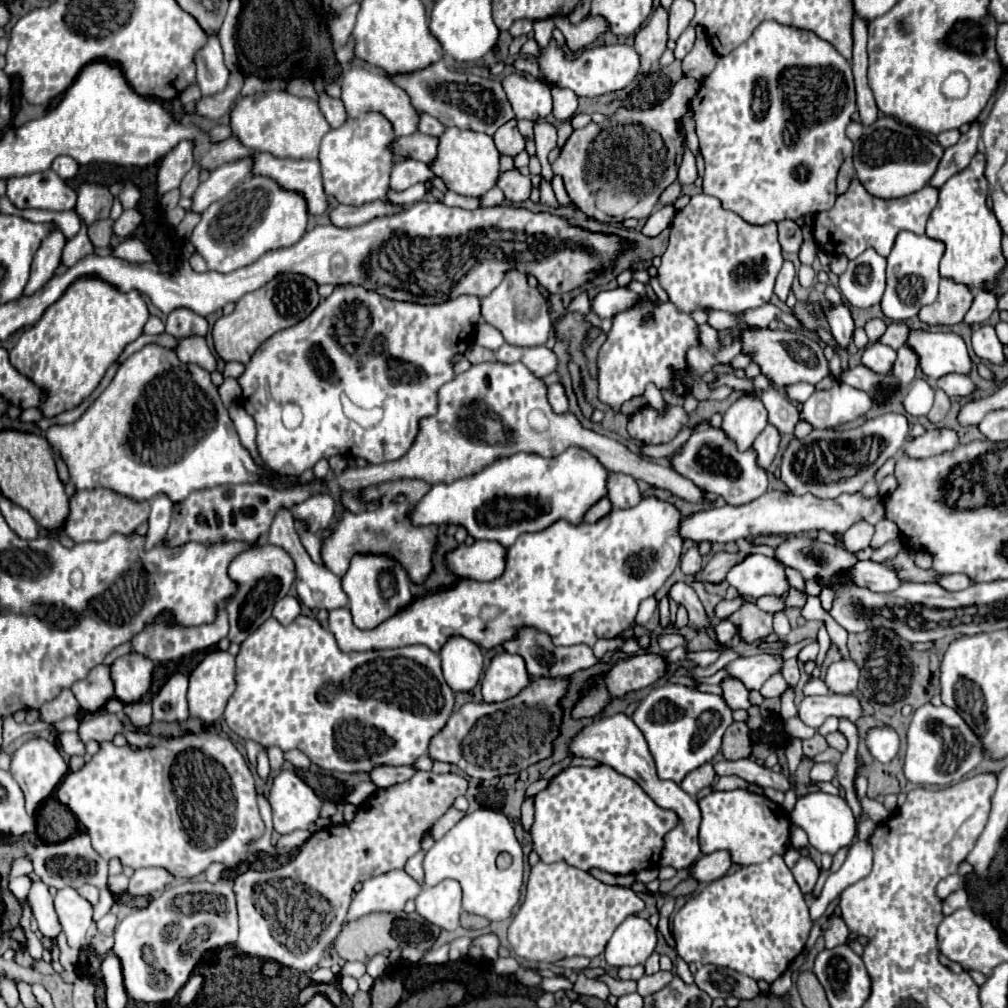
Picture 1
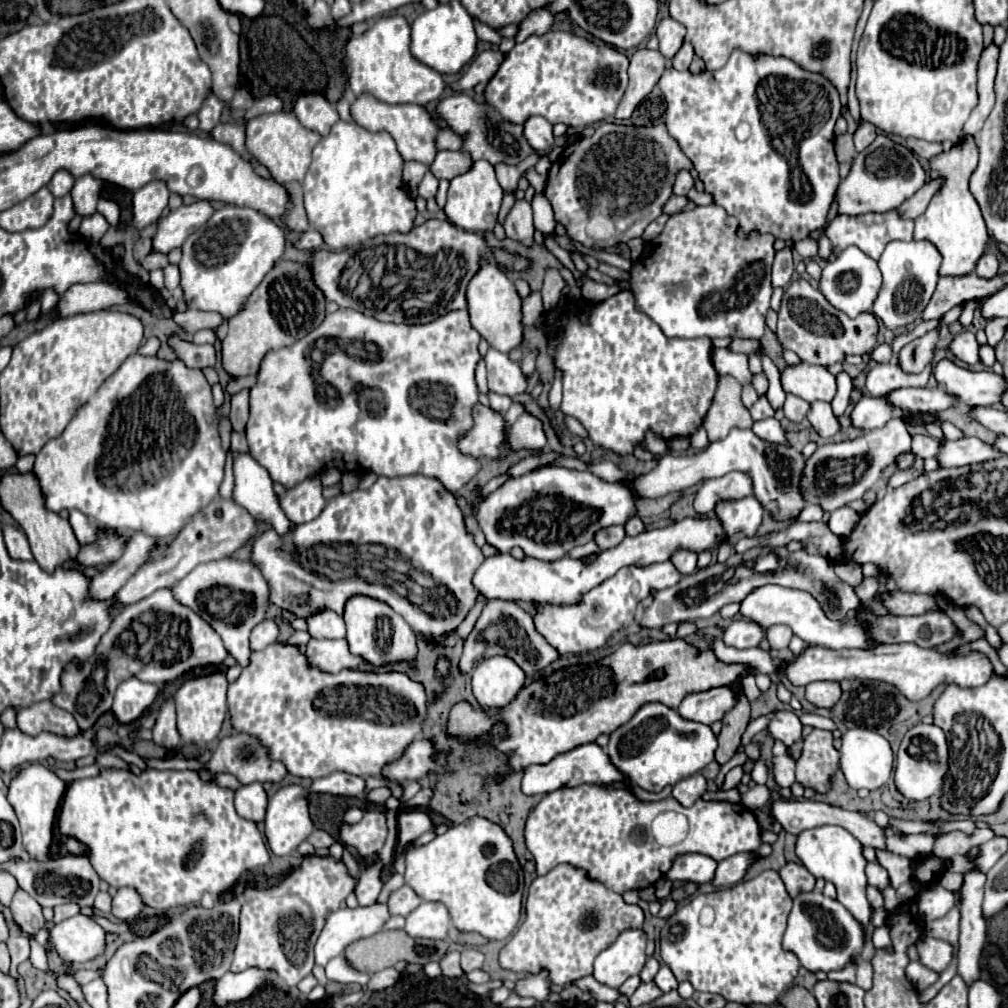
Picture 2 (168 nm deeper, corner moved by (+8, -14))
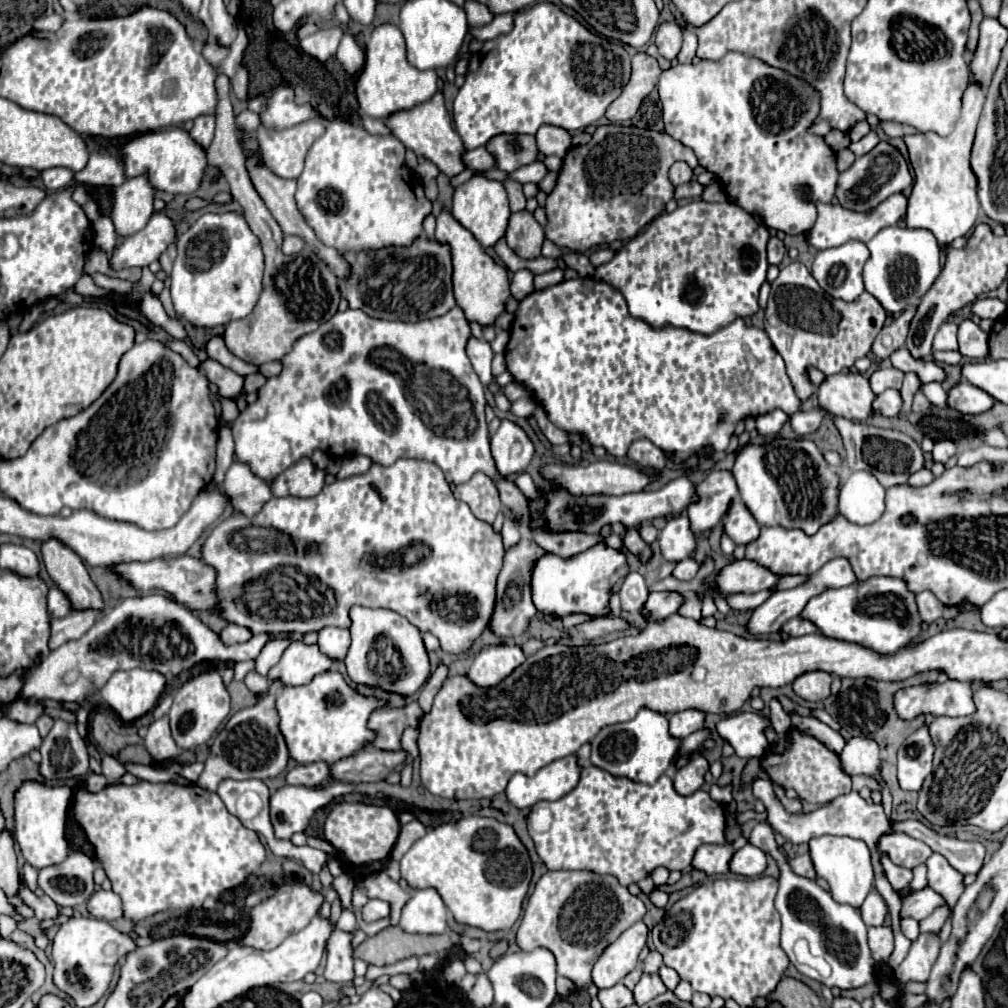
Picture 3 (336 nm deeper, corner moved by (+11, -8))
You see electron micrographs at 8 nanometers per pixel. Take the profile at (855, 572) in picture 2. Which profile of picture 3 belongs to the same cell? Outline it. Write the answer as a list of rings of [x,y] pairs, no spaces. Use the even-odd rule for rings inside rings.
[[[786,575],[778,585],[776,589],[792,589],[792,587],[798,587],[802,583],[806,583],[810,577],[808,575]]]

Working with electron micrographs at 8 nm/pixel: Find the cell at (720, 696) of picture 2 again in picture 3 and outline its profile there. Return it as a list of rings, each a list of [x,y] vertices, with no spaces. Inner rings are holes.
[[[700,709],[678,711],[678,713],[670,715],[670,733],[678,739],[684,739],[690,733],[694,733],[696,729],[704,727],[704,721],[706,721],[706,713]]]

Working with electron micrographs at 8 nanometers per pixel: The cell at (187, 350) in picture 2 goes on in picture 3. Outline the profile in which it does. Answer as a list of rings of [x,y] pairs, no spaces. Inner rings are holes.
[[[204,359],[198,367],[210,383],[216,383],[218,389],[220,389],[220,395],[226,397],[226,399],[234,399],[240,391],[242,391],[242,385],[244,385],[244,377],[226,369],[224,365],[220,365],[218,361],[214,359]]]

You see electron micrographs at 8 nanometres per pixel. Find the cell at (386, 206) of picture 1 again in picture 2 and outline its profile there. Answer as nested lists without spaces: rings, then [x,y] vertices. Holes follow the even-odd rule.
[[[309,229],[307,233],[303,233],[297,241],[295,241],[295,247],[297,249],[303,249],[303,251],[315,251],[315,249],[319,249],[323,245],[323,239],[321,239],[321,235],[317,233],[317,231],[313,231],[313,229]]]

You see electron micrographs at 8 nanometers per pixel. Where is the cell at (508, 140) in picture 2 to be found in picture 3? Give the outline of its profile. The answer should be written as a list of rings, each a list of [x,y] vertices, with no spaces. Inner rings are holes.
[[[494,135],[486,143],[486,151],[494,157],[496,169],[502,169],[506,173],[516,171],[522,165],[528,165],[536,161],[536,141],[532,135]]]

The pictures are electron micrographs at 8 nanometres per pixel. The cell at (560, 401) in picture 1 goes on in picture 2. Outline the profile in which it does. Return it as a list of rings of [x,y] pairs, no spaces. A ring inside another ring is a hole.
[[[523,413],[509,431],[509,445],[515,453],[531,453],[539,451],[545,445],[545,433],[539,419],[529,413]]]

